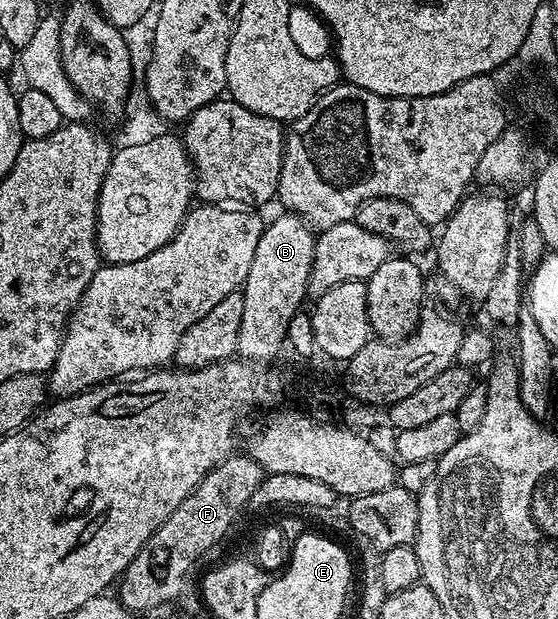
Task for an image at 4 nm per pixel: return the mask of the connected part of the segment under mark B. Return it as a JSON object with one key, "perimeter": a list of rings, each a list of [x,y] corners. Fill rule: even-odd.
{"perimeter":[[[281,213],[278,219],[269,219],[265,231],[259,237],[259,245],[255,249],[255,261],[251,261],[251,269],[247,269],[245,286],[241,291],[243,297],[243,322],[239,325],[237,355],[250,363],[269,365],[273,358],[280,353],[281,347],[286,346],[285,334],[287,325],[291,325],[291,317],[301,310],[301,302],[309,295],[309,278],[317,252],[317,241],[314,228],[304,219],[292,213]]]}

